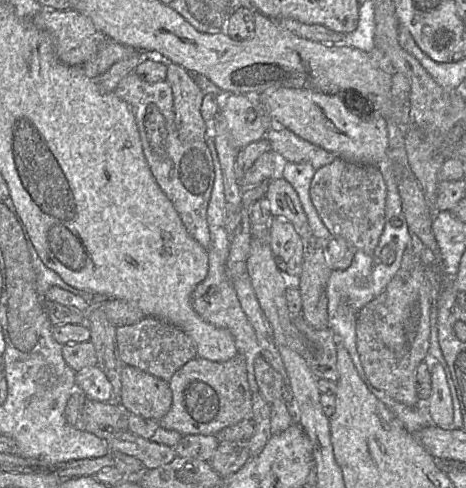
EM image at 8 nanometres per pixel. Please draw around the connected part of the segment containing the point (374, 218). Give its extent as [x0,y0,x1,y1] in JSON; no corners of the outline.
[310,157,386,254]

